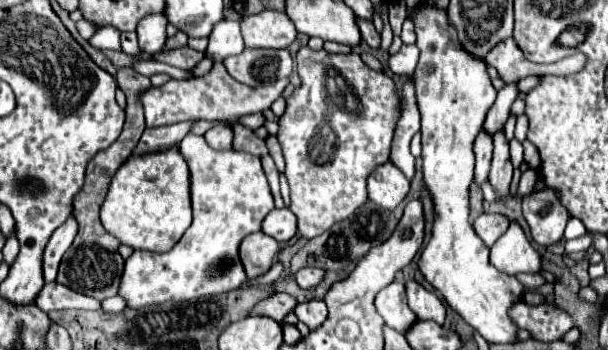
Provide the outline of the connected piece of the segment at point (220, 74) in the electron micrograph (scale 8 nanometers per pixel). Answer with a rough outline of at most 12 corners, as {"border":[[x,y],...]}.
{"border":[[223,63],[139,95],[147,127],[263,111],[289,79],[249,87]]}

